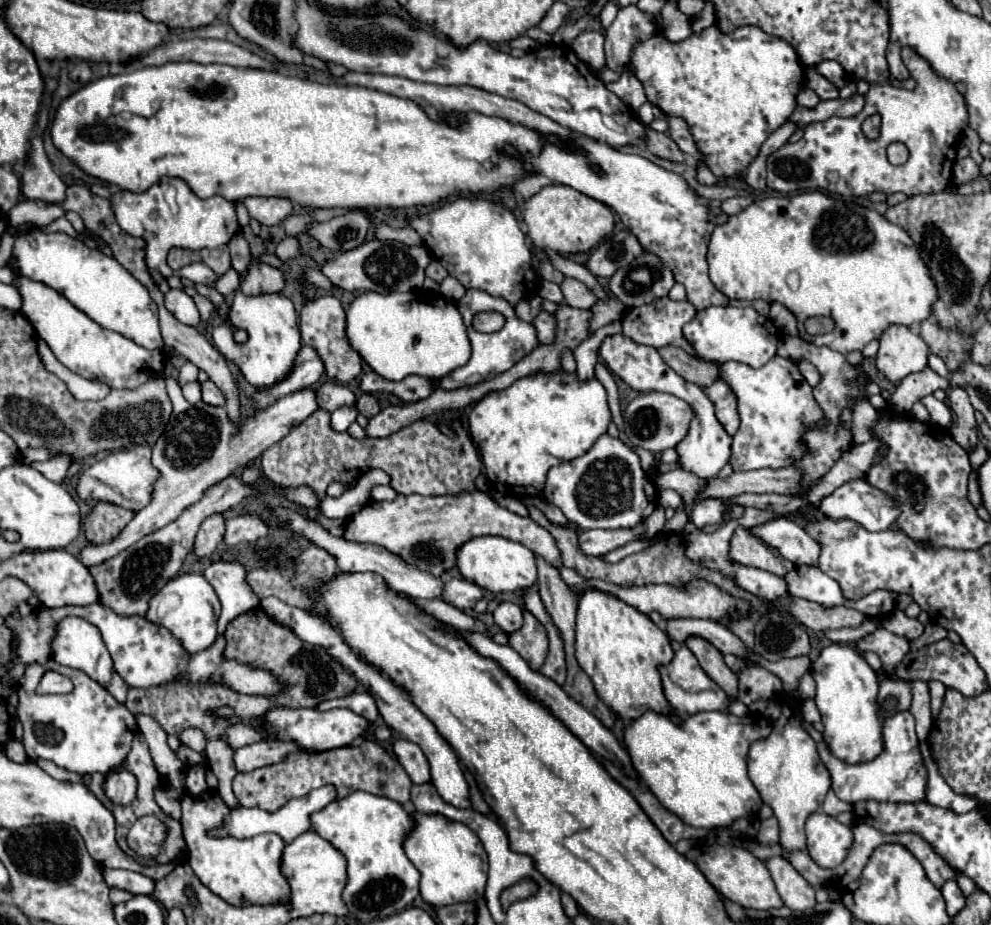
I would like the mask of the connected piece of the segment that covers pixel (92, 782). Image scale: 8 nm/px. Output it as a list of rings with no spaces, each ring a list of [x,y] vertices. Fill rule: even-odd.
[[[94,773],[94,775],[84,775],[84,785],[102,801],[102,803],[106,803],[106,797],[104,797],[104,791],[100,789],[102,787],[102,783],[104,783],[104,777],[106,775],[100,775],[100,773]]]

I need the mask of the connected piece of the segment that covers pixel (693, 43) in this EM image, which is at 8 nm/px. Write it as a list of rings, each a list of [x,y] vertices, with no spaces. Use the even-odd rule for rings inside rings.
[[[712,25],[700,33],[692,33],[680,43],[670,43],[660,35],[652,37],[634,49],[632,69],[644,85],[650,103],[668,115],[686,119],[696,145],[706,155],[704,161],[708,169],[718,177],[734,177],[748,169],[768,135],[788,121],[796,107],[796,95],[804,87],[804,69],[792,45],[752,25],[738,27],[730,35],[724,35]]]

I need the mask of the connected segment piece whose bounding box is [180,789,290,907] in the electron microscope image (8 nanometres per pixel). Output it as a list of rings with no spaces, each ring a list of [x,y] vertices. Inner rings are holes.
[[[206,789],[198,797],[184,795],[182,803],[182,829],[184,841],[188,845],[188,865],[194,869],[196,877],[218,897],[234,907],[246,905],[282,905],[290,901],[290,885],[282,877],[282,849],[284,841],[274,835],[260,835],[254,839],[234,839],[234,837],[208,837],[206,831],[218,827],[224,815],[230,811],[226,803],[214,789]]]

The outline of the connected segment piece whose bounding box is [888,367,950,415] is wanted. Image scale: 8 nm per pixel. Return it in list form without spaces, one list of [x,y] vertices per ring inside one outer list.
[[[926,367],[920,373],[912,373],[908,375],[898,387],[896,391],[890,395],[888,403],[896,413],[910,413],[912,405],[916,401],[920,401],[926,395],[932,395],[936,389],[948,389],[950,383],[948,379],[938,377],[938,373],[934,373],[930,367]]]

